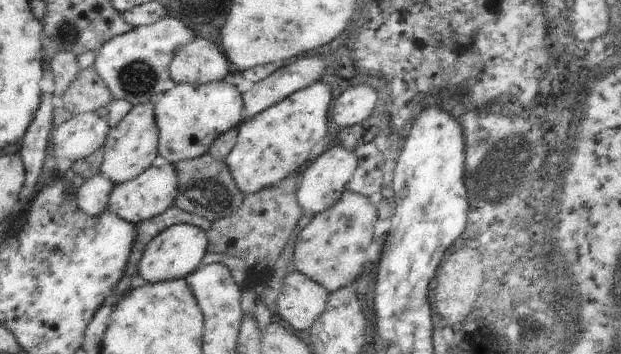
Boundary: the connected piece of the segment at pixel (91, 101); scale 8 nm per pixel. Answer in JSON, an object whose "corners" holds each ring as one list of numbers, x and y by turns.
{"corners":[[89,66,89,68,80,70,75,80,71,82,71,86,61,94,57,102,67,112,77,115,85,112,96,112,102,106,110,106,113,103,113,99,107,84,99,77,94,66]]}

